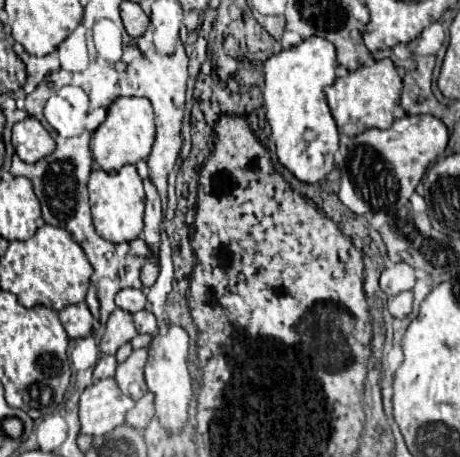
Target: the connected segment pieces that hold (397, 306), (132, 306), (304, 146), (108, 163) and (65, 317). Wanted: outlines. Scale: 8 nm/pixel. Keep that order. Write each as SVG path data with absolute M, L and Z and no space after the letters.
M402 291L400 295L394 295L388 299L388 309L392 313L392 317L404 319L410 315L412 311L412 291Z
M122 289L116 293L116 307L128 313L142 311L146 307L146 295L138 289Z
M310 37L292 49L272 55L264 63L264 107L272 127L276 155L302 183L320 183L336 167L334 155L340 145L340 135L324 97L324 87L332 85L336 79L334 69L336 49L322 37Z
M120 97L116 99L110 109L106 121L92 133L90 151L94 161L104 171L118 171L124 165L136 165L138 161L146 161L152 143L156 139L156 125L154 125L154 111L148 99L142 97Z
M84 301L76 303L76 305L68 305L66 309L60 311L60 323L66 329L68 337L72 337L72 339L82 339L82 337L90 335L92 321L94 321L94 317Z

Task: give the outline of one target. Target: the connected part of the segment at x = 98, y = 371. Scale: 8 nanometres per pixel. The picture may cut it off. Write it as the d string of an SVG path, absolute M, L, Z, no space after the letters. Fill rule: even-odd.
M102 355L100 361L94 367L94 379L104 379L104 377L114 377L116 371L116 359L112 355Z

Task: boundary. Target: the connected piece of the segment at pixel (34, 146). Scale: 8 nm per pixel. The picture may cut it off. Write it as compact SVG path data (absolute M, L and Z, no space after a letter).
M26 117L12 127L12 145L24 163L36 163L56 147L54 139L36 117Z

